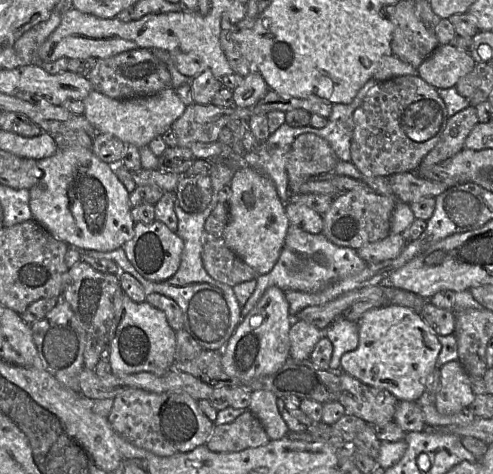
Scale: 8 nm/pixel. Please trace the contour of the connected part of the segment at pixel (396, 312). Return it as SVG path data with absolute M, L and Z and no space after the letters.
M394 304L368 310L357 323L359 345L343 354L341 371L364 384L389 391L398 401L417 401L436 368L441 351L438 335L420 313Z

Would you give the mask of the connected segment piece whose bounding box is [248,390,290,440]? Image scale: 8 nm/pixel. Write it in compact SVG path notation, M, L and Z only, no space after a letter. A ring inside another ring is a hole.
M256 390L250 395L248 409L260 420L270 440L280 440L289 432L277 406L278 397L267 390Z

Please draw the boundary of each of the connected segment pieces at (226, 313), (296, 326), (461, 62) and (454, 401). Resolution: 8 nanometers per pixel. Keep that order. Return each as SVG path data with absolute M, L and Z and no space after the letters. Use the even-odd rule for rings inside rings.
M211 161L210 178L212 182L212 199L205 210L200 213L186 213L176 202L174 210L178 219L177 235L183 240L180 265L177 272L162 282L153 282L143 278L127 259L123 247L109 252L85 251L85 254L95 259L107 259L114 261L120 268L120 272L126 272L133 276L143 287L146 295L158 293L173 299L181 308L183 314L184 330L203 348L203 350L221 351L235 332L238 324L245 319L242 316L240 306L234 290L231 286L214 280L205 270L202 262L202 234L204 225L219 203L220 190L229 185L235 173L234 167L220 161Z
M292 320L289 333L290 358L295 360L307 360L317 343L324 336L324 331L302 321Z
M438 45L417 68L417 74L436 89L455 87L458 80L473 71L476 62L454 45Z
M459 360L447 362L440 368L440 386L436 394L436 409L441 415L452 415L468 408L475 395L470 376Z

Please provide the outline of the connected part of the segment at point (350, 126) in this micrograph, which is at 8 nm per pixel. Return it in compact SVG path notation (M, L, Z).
M370 79L358 91L351 103L333 104L326 126L322 128L305 126L305 130L302 132L294 133L293 141L300 134L313 133L330 144L339 160L350 162L350 146L354 130L353 113L362 104L368 92L377 84L378 81Z

